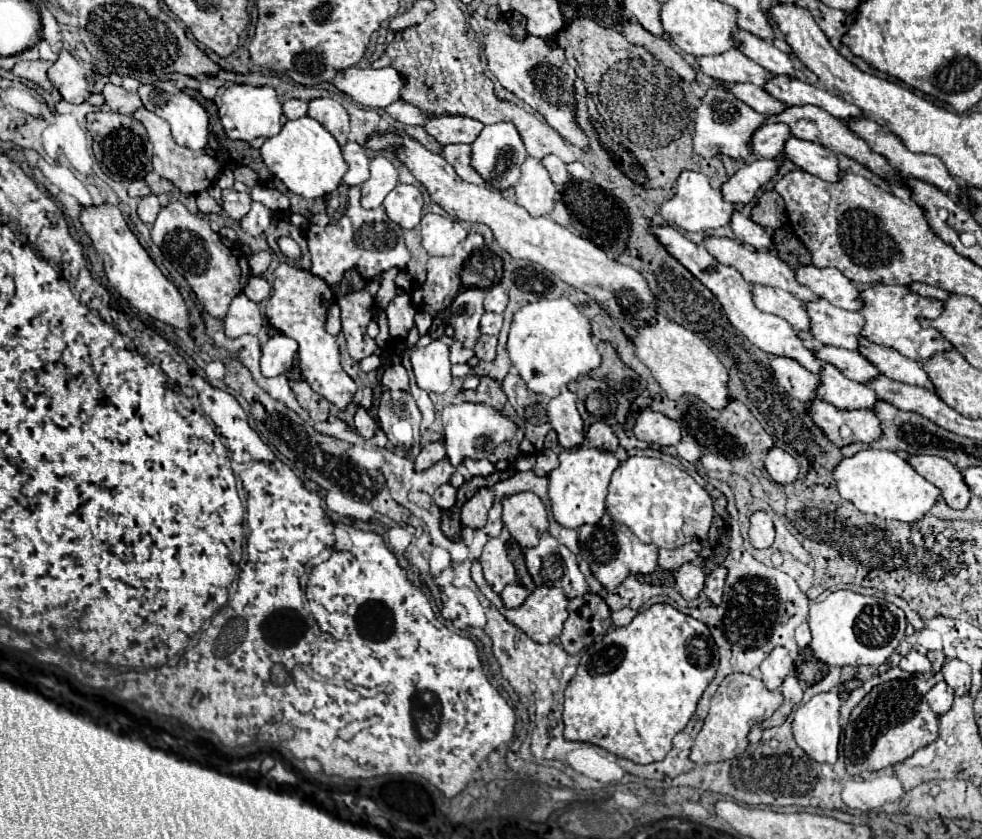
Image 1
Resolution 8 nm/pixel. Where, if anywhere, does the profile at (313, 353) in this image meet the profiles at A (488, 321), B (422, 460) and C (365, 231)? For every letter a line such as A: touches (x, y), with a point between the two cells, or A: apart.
A: apart
B: apart
C: touches (320, 278)

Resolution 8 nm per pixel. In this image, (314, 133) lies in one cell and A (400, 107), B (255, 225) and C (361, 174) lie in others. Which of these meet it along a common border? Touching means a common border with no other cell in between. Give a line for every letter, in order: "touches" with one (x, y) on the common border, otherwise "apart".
A: apart
B: apart
C: touches (345, 162)

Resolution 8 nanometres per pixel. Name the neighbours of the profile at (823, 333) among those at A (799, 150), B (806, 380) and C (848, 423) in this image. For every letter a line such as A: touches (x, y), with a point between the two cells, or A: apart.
A: apart
B: apart
C: apart

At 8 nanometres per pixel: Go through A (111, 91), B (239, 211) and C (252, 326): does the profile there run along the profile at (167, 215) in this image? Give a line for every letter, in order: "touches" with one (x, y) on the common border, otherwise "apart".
A: apart
B: apart
C: touches (230, 304)

